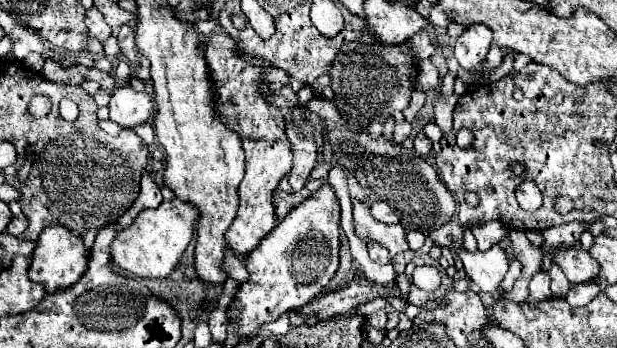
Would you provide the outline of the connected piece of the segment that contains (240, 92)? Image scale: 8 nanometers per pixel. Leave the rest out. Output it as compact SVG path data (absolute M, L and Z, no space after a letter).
M214 33L206 45L206 61L210 67L212 81L216 85L218 103L232 103L236 111L236 119L230 119L228 127L240 133L246 153L246 175L240 183L238 197L240 207L232 227L226 231L228 245L238 253L250 253L262 241L266 233L270 233L276 225L272 193L276 191L280 179L292 169L292 149L286 137L286 119L272 103L268 103L268 95L262 93L262 85L266 85L268 93L278 93L284 85L290 83L290 75L276 67L258 67L250 61L244 61L238 41L226 33Z

